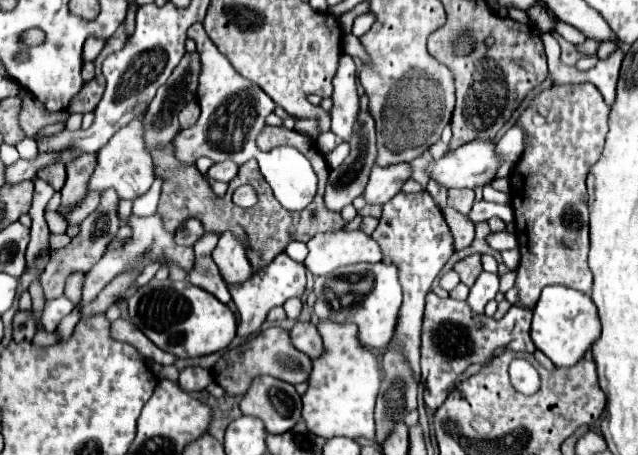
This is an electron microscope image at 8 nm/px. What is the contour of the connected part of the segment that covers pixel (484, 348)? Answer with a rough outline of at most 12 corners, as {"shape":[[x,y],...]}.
{"shape":[[429,292],[421,331],[427,408],[497,352],[532,354],[529,308],[501,320]]}

